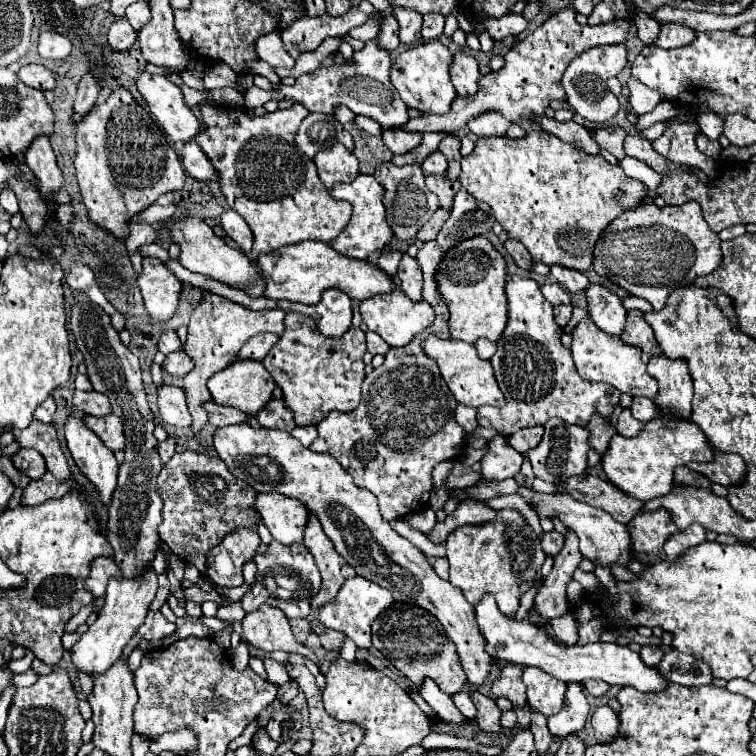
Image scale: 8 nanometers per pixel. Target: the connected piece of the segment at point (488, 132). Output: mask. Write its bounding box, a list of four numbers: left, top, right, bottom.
[468,111,510,137]

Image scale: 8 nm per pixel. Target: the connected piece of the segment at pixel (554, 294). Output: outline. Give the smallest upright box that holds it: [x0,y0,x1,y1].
[542,283,570,307]

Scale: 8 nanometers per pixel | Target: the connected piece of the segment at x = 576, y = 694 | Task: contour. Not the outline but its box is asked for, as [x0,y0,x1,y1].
[548,683,588,737]

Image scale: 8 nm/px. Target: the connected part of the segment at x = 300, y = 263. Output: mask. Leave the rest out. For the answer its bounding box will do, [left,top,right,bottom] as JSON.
[256,241,394,305]

